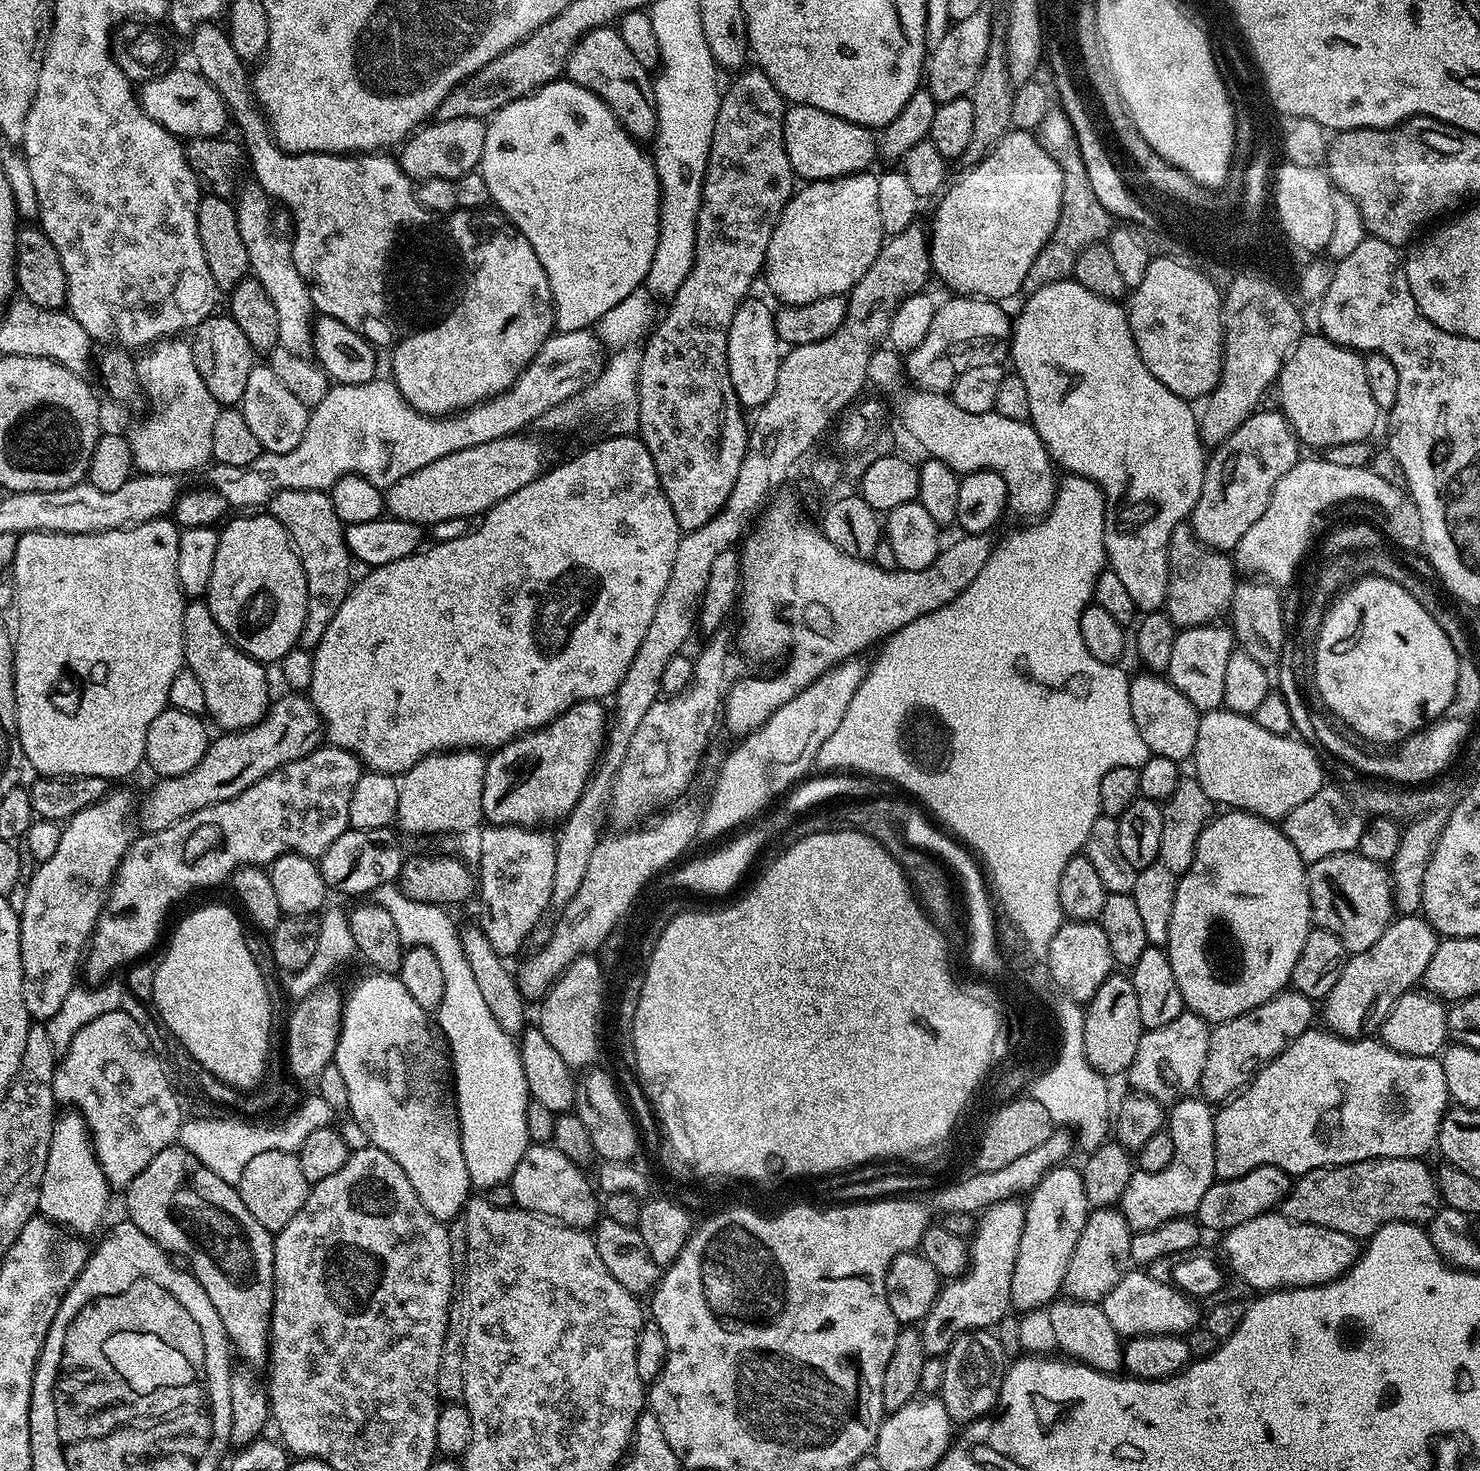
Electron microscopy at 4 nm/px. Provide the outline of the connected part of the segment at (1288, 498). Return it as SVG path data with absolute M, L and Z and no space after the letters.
M1326 458L1320 460L1297 460L1295 466L1286 470L1282 478L1274 486L1274 494L1270 494L1270 502L1263 512L1262 518L1242 534L1242 542L1234 549L1234 564L1241 573L1255 574L1273 585L1288 584L1308 543L1312 540L1312 527L1316 519L1327 508L1340 504L1343 500L1369 500L1384 511L1388 519L1387 539L1393 540L1400 548L1416 548L1422 545L1422 518L1418 518L1418 506L1399 484L1385 482L1378 478L1371 467L1355 468L1354 466L1334 466Z

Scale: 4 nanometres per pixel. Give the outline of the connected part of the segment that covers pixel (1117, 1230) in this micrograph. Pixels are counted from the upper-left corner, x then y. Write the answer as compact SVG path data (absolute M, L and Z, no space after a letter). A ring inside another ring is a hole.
M1092 1208L1088 1214L1088 1221L1078 1234L1078 1246L1074 1246L1074 1254L1070 1254L1070 1266L1066 1266L1063 1295L1069 1300L1081 1300L1087 1304L1100 1304L1114 1286L1129 1271L1130 1242L1133 1231L1129 1228L1124 1213L1111 1208Z

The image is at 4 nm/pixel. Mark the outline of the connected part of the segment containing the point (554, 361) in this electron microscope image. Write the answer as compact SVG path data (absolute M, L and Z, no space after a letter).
M595 331L556 332L505 392L447 416L427 416L414 410L388 378L377 378L369 384L333 383L326 398L309 411L306 434L294 450L286 454L261 451L250 466L213 463L207 469L207 483L226 498L229 506L240 508L236 510L263 509L282 490L328 492L343 476L361 476L386 490L406 474L454 454L454 450L523 433L527 429L524 427L539 416L547 417L552 409L567 405L571 396L580 391L581 395L605 363L606 348Z

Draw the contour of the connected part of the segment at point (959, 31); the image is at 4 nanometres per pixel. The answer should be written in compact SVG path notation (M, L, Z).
M980 7L974 14L955 21L946 30L942 42L932 46L927 53L926 87L930 95L935 98L937 105L957 100L971 93L974 78L978 78L978 70L982 68L988 48L994 42L992 16L987 10L987 7Z

